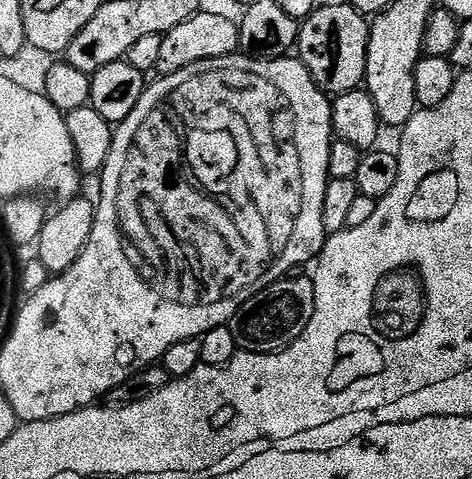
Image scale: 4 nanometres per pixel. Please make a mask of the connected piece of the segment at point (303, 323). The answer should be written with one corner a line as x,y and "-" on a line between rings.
286,276
280,282
273,282
263,292
259,292
247,304
243,304
236,312
235,316
227,325
235,336
235,344
238,351
251,354
278,354
281,350
286,350
311,324
311,316
315,316
315,288
312,277
297,278
298,276

